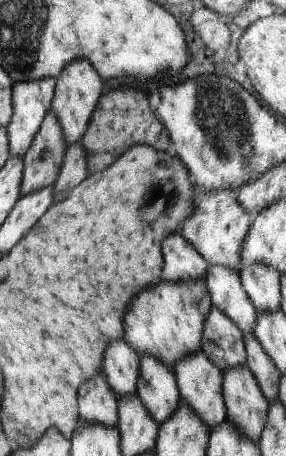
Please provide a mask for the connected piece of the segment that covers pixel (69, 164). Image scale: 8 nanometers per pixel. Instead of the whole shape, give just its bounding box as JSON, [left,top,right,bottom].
[54,141,92,201]

